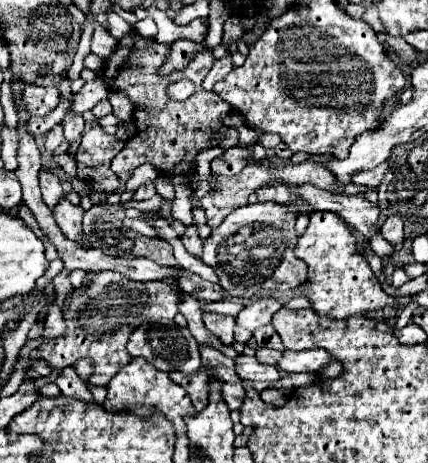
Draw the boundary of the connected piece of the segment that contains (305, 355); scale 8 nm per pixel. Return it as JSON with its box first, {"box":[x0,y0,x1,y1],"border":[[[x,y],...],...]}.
{"box":[277,348,333,372],"border":[[[311,348],[311,350],[299,350],[299,352],[285,350],[277,366],[283,372],[319,372],[329,362],[333,362],[333,356],[327,350]]]}

